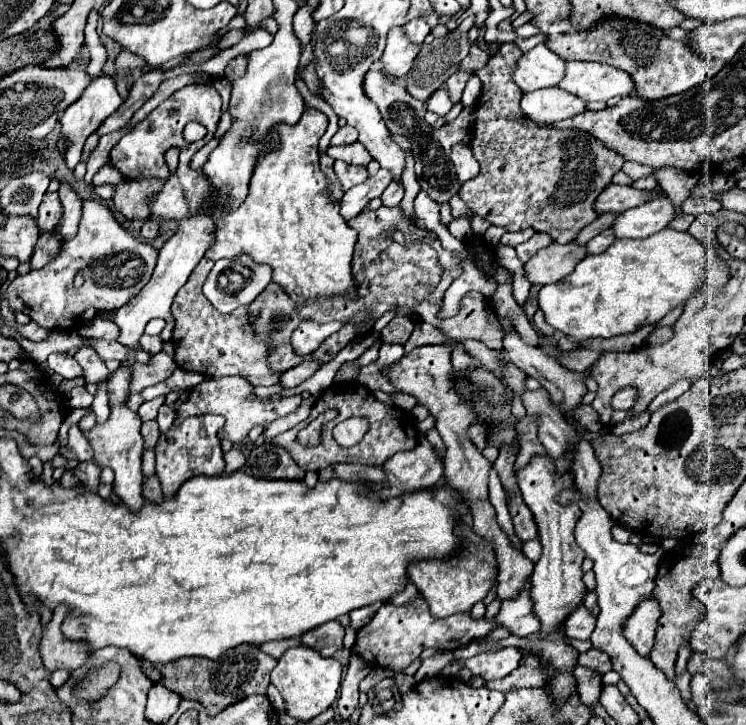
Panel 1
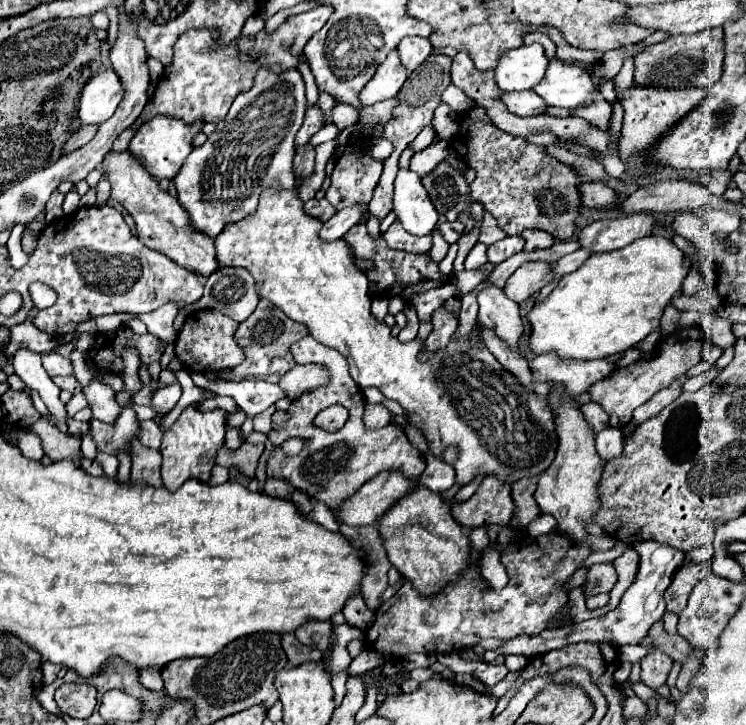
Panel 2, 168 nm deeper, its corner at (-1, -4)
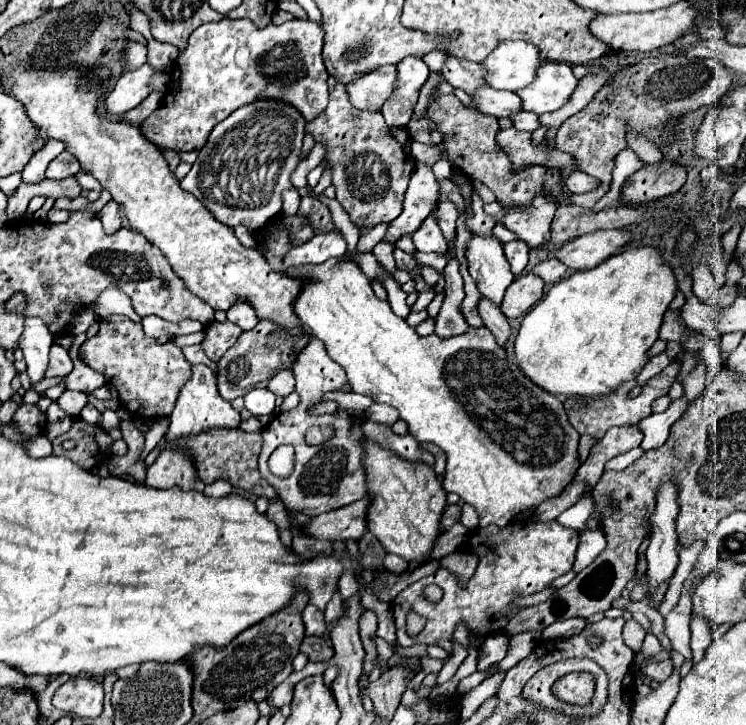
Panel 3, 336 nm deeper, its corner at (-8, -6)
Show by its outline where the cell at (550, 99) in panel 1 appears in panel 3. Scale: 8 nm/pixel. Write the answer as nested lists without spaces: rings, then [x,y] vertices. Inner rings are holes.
[[[485,86],[479,92],[475,92],[473,102],[483,114],[491,114],[495,118],[513,116],[523,110],[523,108],[519,108],[519,96],[515,92],[495,90],[491,86]]]

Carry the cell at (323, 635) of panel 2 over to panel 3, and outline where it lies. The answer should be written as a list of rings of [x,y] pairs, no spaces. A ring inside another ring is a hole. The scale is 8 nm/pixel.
[[[307,604],[305,610],[303,610],[303,624],[305,624],[305,632],[309,636],[323,636],[327,632],[327,624],[323,620],[323,612],[319,612],[311,604]]]

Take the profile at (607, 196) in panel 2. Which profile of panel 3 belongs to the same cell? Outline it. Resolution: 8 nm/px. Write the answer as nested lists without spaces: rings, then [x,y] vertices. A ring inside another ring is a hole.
[[[575,170],[567,180],[565,180],[565,186],[569,192],[573,194],[585,194],[585,192],[591,192],[595,188],[599,188],[599,180],[595,180],[593,176],[581,172],[581,170]]]

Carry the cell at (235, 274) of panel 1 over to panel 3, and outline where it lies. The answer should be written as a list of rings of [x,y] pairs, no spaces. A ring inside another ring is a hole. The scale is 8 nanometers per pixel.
[[[237,300],[229,310],[227,310],[227,320],[231,320],[233,324],[237,324],[243,330],[251,330],[257,324],[257,316],[255,310],[251,308],[251,304],[247,304],[247,300]]]

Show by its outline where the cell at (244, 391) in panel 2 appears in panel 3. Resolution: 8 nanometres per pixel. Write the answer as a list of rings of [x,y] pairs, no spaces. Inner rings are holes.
[[[251,388],[245,394],[245,408],[253,414],[253,416],[261,416],[261,414],[271,414],[275,408],[275,394],[267,388]]]

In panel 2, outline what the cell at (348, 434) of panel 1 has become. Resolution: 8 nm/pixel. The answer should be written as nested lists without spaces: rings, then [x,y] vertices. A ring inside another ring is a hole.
[[[366,404],[366,412],[364,412],[364,424],[368,428],[382,428],[386,424],[390,424],[392,414],[388,412],[388,408],[384,404]]]

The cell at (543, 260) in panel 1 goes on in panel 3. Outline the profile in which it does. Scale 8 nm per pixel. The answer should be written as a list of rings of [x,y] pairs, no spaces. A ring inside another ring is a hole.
[[[531,272],[515,278],[505,292],[505,298],[501,304],[503,314],[507,318],[523,316],[529,308],[533,308],[543,298],[543,288],[545,288],[545,282],[539,280],[539,276],[531,276]]]

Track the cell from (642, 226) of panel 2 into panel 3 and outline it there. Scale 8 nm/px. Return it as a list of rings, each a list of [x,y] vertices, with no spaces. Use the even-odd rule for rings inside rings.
[[[599,230],[567,242],[555,256],[571,270],[595,268],[631,240],[629,230]]]

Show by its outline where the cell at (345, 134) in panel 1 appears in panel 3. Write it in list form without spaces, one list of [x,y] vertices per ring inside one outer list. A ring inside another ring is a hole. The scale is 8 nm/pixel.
[[[301,198],[301,206],[299,206],[299,216],[307,216],[309,218],[309,224],[323,232],[323,230],[333,230],[333,222],[331,222],[331,214],[329,214],[329,208],[317,200],[317,198]]]

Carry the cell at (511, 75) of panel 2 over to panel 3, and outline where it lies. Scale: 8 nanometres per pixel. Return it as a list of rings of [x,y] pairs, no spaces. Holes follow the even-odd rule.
[[[501,42],[487,60],[483,62],[487,68],[487,84],[497,90],[517,92],[535,80],[537,70],[541,66],[539,48],[527,42]]]

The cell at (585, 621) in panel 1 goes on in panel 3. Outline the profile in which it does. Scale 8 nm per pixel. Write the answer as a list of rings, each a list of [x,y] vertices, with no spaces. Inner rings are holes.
[[[530,519],[507,524],[507,528],[487,526],[471,532],[469,548],[479,556],[479,566],[469,578],[467,586],[461,586],[459,576],[455,576],[453,572],[439,568],[435,574],[421,578],[399,592],[391,602],[397,626],[397,646],[413,646],[417,642],[435,644],[439,640],[451,640],[459,624],[467,626],[469,634],[479,638],[505,634],[509,620],[521,612],[521,606],[513,606],[513,600],[541,592],[555,578],[567,574],[573,568],[579,544],[579,532],[559,526],[555,520],[537,522]],[[429,584],[439,584],[443,588],[443,598],[439,602],[425,600],[423,590]],[[409,612],[417,612],[419,616],[427,618],[425,628],[417,636],[409,636],[405,630]]]

